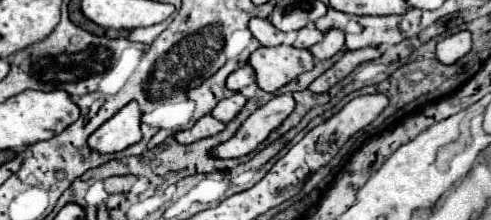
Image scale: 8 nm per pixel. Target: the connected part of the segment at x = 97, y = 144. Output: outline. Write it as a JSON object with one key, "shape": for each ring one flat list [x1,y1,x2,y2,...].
{"shape":[[130,102,88,138,88,146,100,154,106,154,122,152,140,140,140,108,136,102]]}

